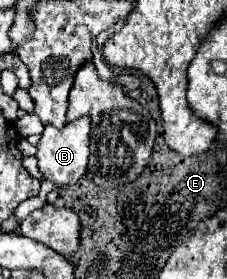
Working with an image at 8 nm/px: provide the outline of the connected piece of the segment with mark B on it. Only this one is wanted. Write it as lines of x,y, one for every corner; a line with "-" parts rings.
78,118
76,122
66,124
64,130
56,130
54,126
44,126
42,140
38,142
38,152
36,152
38,170
42,172
44,180
54,182
56,188
70,188
78,184
78,180
86,174
86,162
90,156
88,134
90,134
88,118

